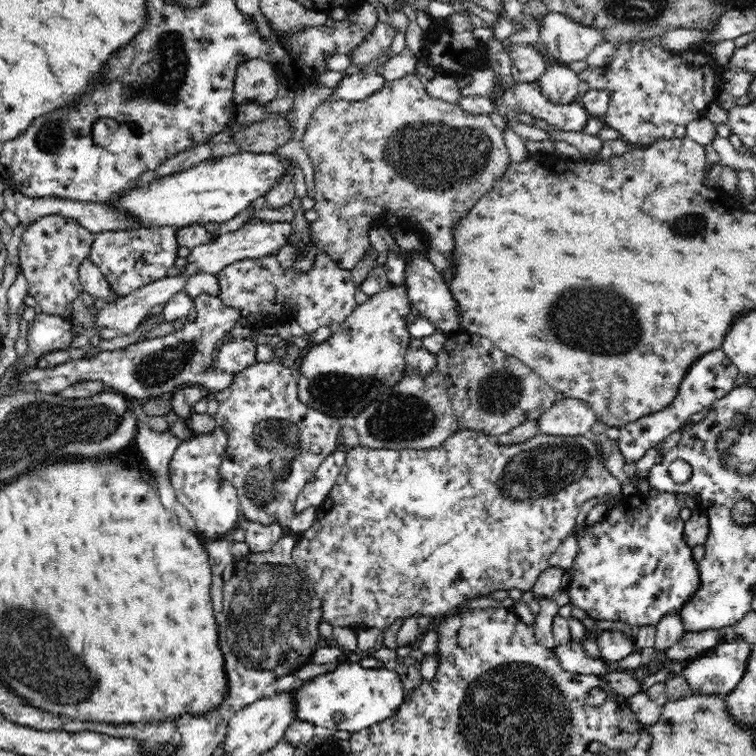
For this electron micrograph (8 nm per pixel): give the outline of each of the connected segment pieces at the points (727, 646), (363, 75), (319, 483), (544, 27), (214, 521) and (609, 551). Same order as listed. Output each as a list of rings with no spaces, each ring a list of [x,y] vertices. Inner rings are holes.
[[[737,637],[734,642],[718,644],[717,648],[708,650],[683,668],[680,674],[690,685],[693,694],[696,695],[727,695],[732,692],[746,672],[748,657],[751,653],[750,646],[743,638]]]
[[[362,70],[359,74],[344,77],[330,99],[347,101],[362,100],[382,90],[386,82],[381,71],[375,73],[371,70]]]
[[[338,448],[325,462],[318,467],[314,476],[306,483],[301,495],[297,498],[295,509],[297,513],[303,512],[308,507],[320,508],[324,506],[328,494],[338,480],[338,475],[346,462],[345,451]]]
[[[548,11],[537,18],[539,48],[556,64],[570,66],[586,60],[596,46],[606,42],[598,29],[580,25],[558,12]]]
[[[222,427],[214,428],[205,434],[195,434],[188,442],[180,442],[172,462],[168,468],[170,484],[176,490],[176,497],[196,521],[197,529],[205,537],[214,537],[214,534],[230,532],[240,520],[240,500],[238,492],[227,480],[220,479],[219,465],[222,462],[227,447],[227,434]]]
[[[661,492],[656,496],[643,496],[640,494],[631,494],[626,497],[619,498],[617,503],[610,507],[605,520],[594,524],[594,526],[577,527],[574,532],[575,539],[578,540],[578,556],[574,560],[574,574],[572,580],[568,583],[566,590],[569,594],[569,602],[573,606],[578,606],[596,620],[621,620],[626,624],[631,625],[635,629],[642,627],[654,627],[661,622],[661,619],[666,615],[677,614],[685,607],[686,602],[696,594],[696,590],[700,588],[701,572],[698,564],[694,561],[692,556],[692,548],[686,543],[685,540],[685,522],[680,517],[680,511],[685,508],[685,504],[681,498],[675,496],[672,492]]]

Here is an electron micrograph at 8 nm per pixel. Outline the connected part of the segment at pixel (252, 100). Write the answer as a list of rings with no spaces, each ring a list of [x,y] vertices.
[[[242,63],[237,68],[234,82],[234,102],[240,104],[264,104],[277,96],[281,82],[272,65]]]

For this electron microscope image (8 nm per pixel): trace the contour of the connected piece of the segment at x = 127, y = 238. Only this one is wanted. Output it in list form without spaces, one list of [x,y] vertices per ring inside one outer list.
[[[151,226],[132,230],[108,230],[95,234],[89,259],[102,271],[102,275],[119,298],[166,277],[168,268],[178,258],[180,244],[176,241],[179,227]]]

